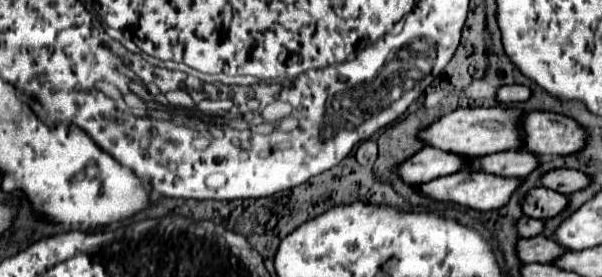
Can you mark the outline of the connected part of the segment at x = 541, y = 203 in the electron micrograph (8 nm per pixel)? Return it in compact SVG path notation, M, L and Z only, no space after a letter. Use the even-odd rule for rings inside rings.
M534 188L524 198L522 210L526 216L546 220L546 218L558 216L566 206L568 206L568 196L548 190L548 188Z

